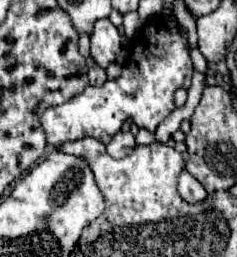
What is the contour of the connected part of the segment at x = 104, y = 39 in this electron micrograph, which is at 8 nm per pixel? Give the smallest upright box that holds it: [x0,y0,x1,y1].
[91,18,121,68]

